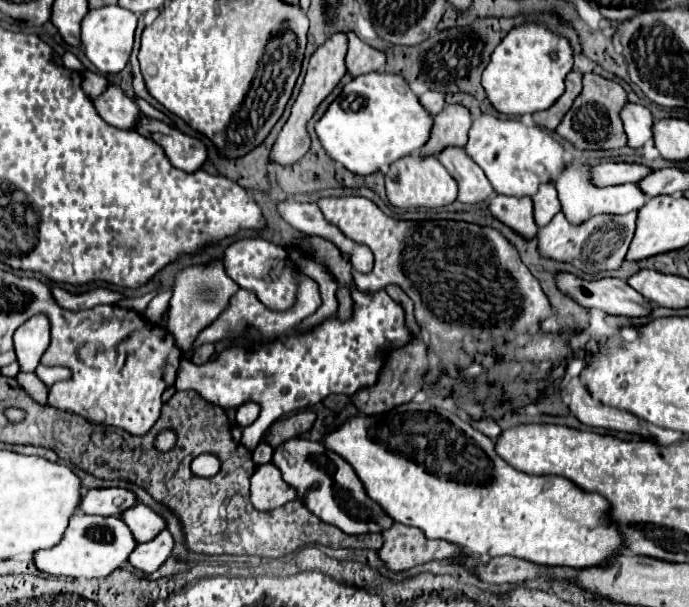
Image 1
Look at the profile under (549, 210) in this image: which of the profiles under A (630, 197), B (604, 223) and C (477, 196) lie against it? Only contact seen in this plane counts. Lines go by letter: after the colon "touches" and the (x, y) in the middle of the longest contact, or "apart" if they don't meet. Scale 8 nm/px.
A: touches (558, 198)
B: touches (549, 221)
C: apart

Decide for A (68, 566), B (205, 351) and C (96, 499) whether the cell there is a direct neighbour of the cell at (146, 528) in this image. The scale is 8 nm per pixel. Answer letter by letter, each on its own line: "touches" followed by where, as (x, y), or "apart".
A: touches (129, 528)
B: apart
C: touches (128, 509)

